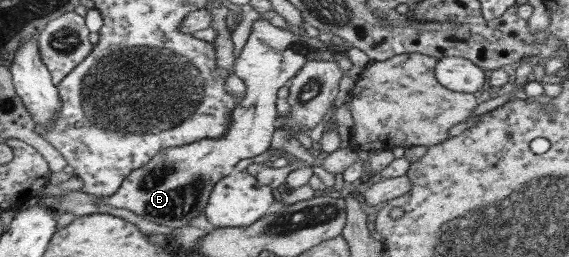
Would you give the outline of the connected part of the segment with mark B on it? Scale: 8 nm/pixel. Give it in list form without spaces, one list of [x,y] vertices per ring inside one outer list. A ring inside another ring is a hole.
[[[265,19],[253,21],[246,42],[231,69],[233,74],[243,81],[245,95],[231,110],[228,129],[223,136],[215,139],[203,138],[184,146],[166,147],[153,155],[144,166],[131,170],[109,197],[86,194],[78,188],[65,192],[61,199],[55,196],[31,199],[23,205],[23,209],[33,203],[40,203],[53,208],[57,217],[69,211],[77,218],[97,214],[96,207],[93,206],[97,201],[115,209],[128,209],[155,225],[171,229],[187,226],[190,221],[202,215],[211,188],[233,171],[237,161],[261,155],[269,147],[276,128],[275,118],[278,113],[275,110],[275,95],[279,88],[284,87],[285,82],[292,79],[306,61],[333,60],[332,55],[343,52],[345,48],[349,48],[347,57],[355,67],[365,67],[371,62],[363,51],[347,42],[341,46],[331,42],[325,45],[317,36],[306,38],[293,35],[286,29],[273,27]]]

